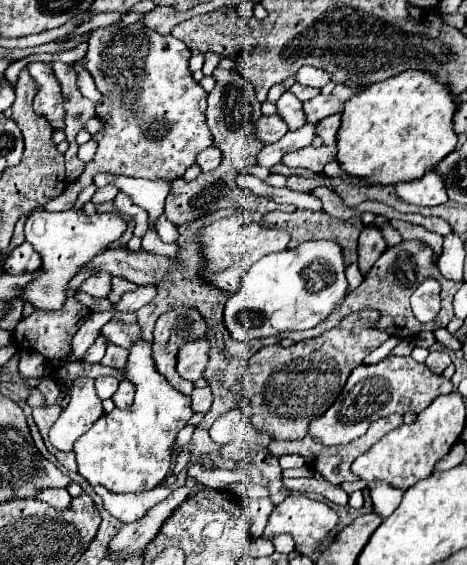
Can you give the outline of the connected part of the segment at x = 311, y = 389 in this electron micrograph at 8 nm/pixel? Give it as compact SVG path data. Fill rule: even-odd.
M365 309L345 317L335 329L287 349L269 345L257 351L249 359L249 373L245 377L245 395L241 409L251 419L253 427L265 429L277 437L277 441L303 439L311 419L323 415L339 397L349 373L363 363L363 359L389 339L385 331L379 331L375 323L379 313Z

